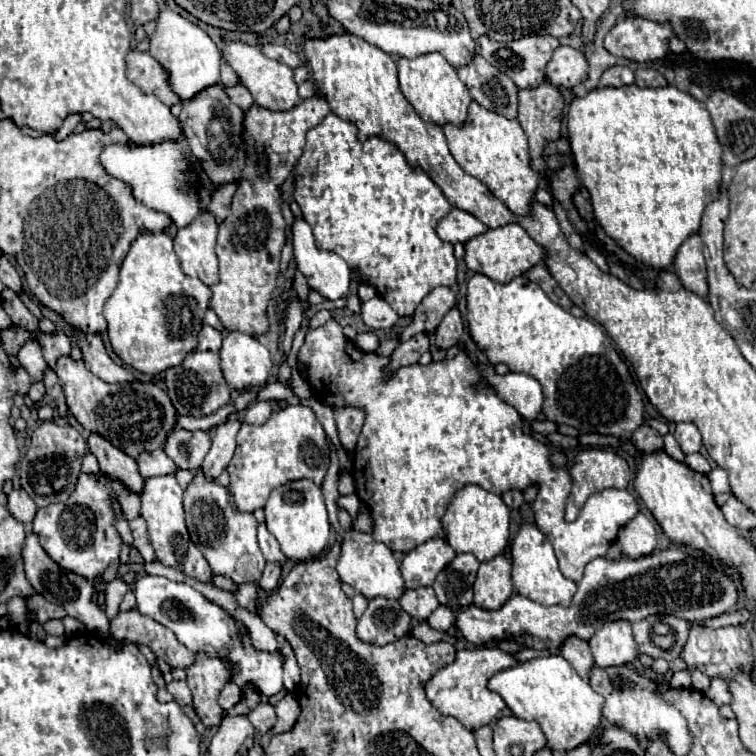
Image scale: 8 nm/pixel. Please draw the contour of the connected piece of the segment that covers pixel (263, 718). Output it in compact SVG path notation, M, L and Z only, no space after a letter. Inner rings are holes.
M257 704L257 706L249 712L247 718L249 718L249 720L255 720L255 724L259 724L259 734L271 730L273 724L275 724L275 720L277 720L277 718L275 718L275 708L273 708L271 704Z

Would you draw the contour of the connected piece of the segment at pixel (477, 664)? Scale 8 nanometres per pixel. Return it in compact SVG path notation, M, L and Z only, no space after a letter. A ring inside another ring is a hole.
M475 648L475 650L459 650L455 656L455 662L437 670L437 674L433 674L427 682L425 682L425 694L427 700L439 710L441 716L453 716L457 718L467 730L475 732L481 726L489 724L503 708L503 700L499 698L499 694L489 692L487 688L487 680L509 666L515 666L517 660L499 650L499 648Z

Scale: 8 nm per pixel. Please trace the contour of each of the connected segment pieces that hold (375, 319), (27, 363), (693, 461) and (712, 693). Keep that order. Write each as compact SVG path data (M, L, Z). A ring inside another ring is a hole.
M375 296L371 300L361 302L361 312L363 312L363 320L367 324L367 328L371 330L379 330L379 328L391 328L397 322L397 314L395 310L381 298Z
M31 340L27 344L21 346L21 350L17 352L17 360L21 362L21 366L25 366L25 370L29 372L31 380L41 380L43 378L43 370L47 368L43 354L41 354L41 346L39 342Z
M689 454L689 456L685 456L685 464L689 468L693 468L695 472L705 472L705 466L709 466L709 462L701 454Z
M711 680L711 686L705 692L705 696L709 700L713 700L717 706L723 706L723 704L731 702L731 694L727 692L727 684L723 684L723 680Z

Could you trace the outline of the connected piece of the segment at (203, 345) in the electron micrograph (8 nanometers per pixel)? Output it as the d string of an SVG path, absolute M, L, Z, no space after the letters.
M203 326L199 336L197 336L199 344L197 344L197 350L209 350L209 352L219 352L221 348L221 334L211 328L211 326Z

